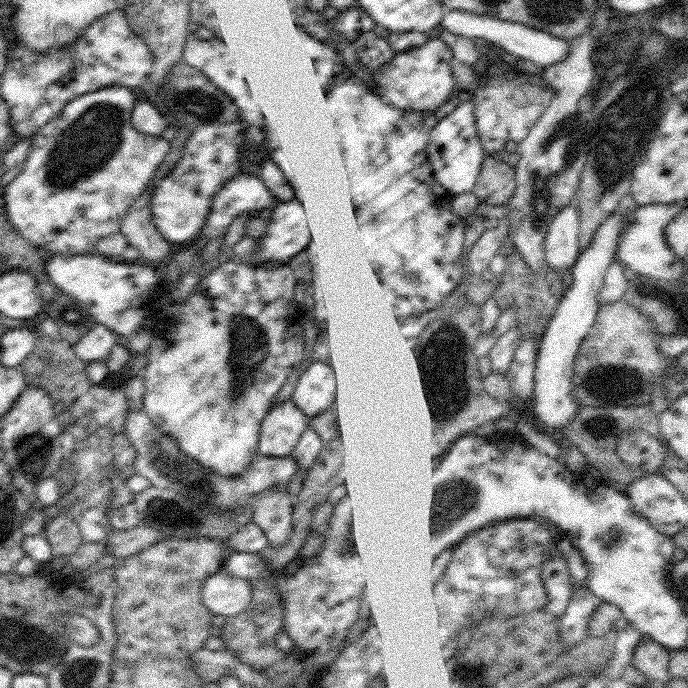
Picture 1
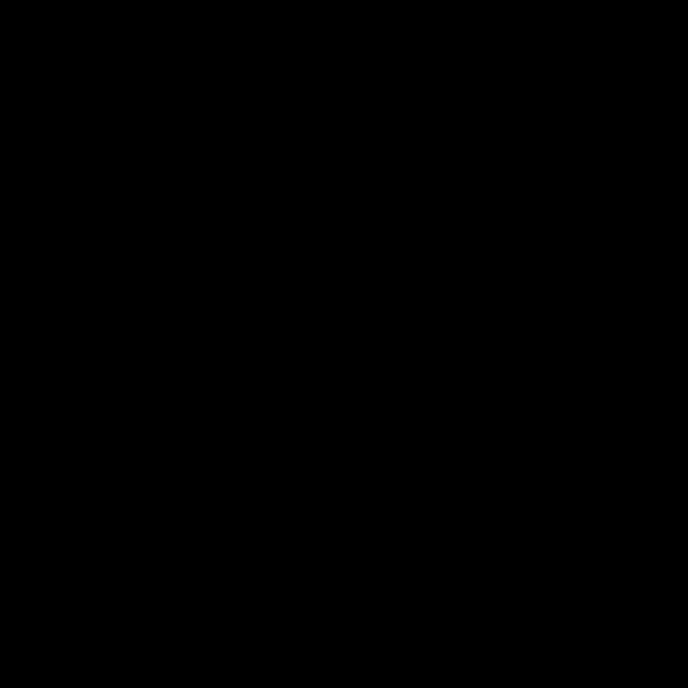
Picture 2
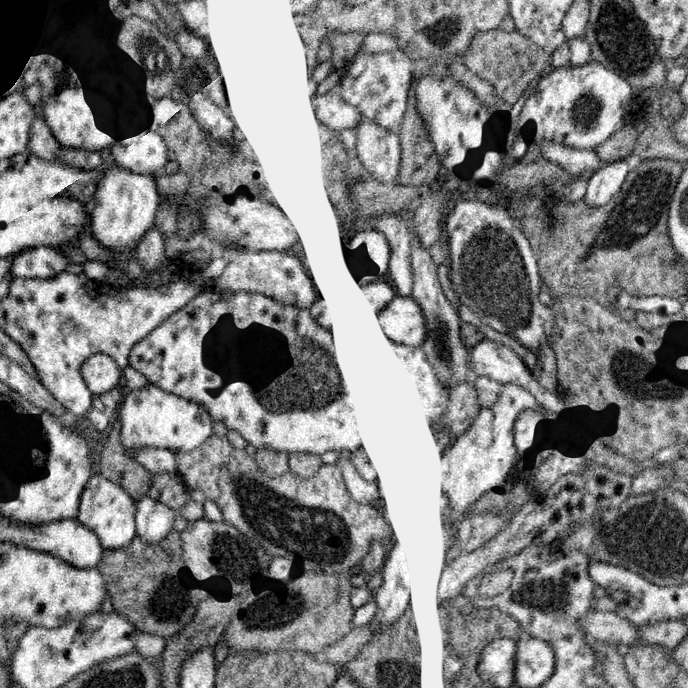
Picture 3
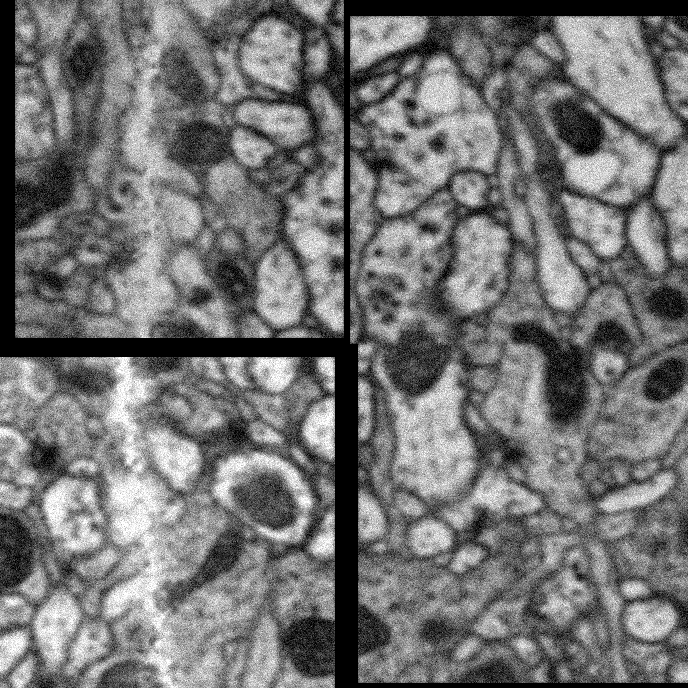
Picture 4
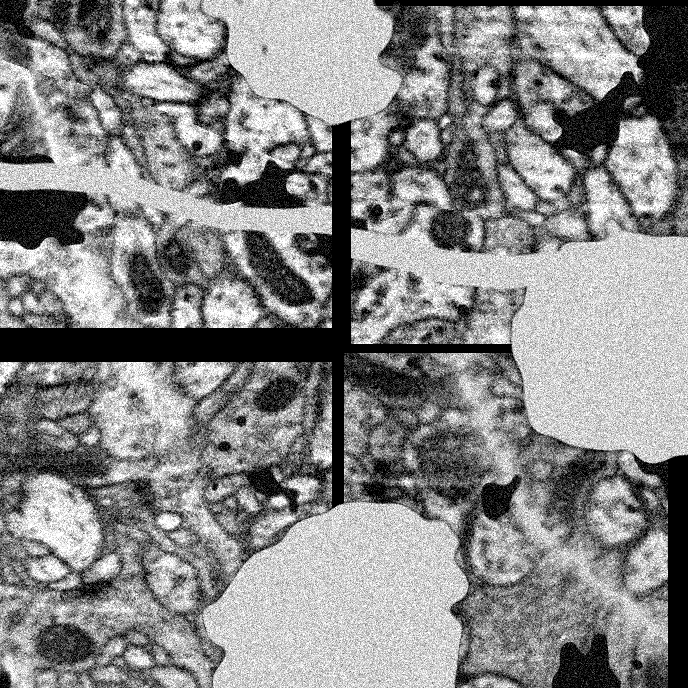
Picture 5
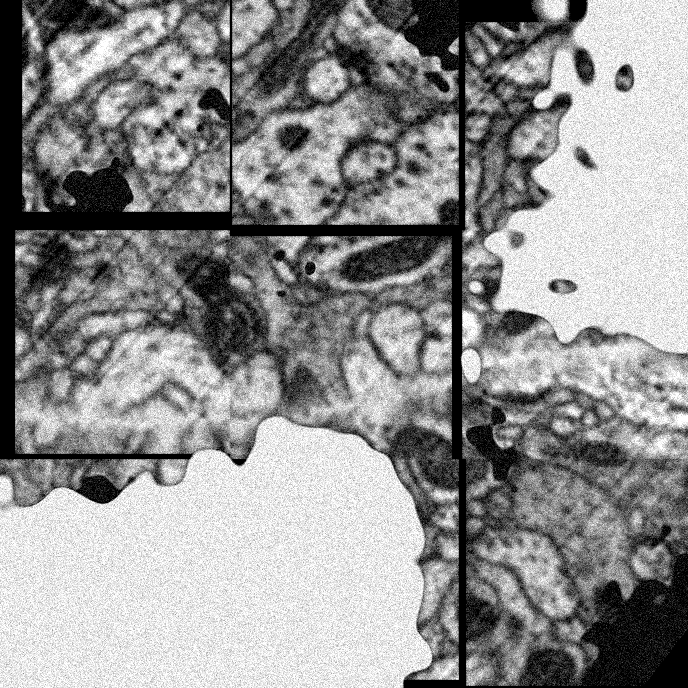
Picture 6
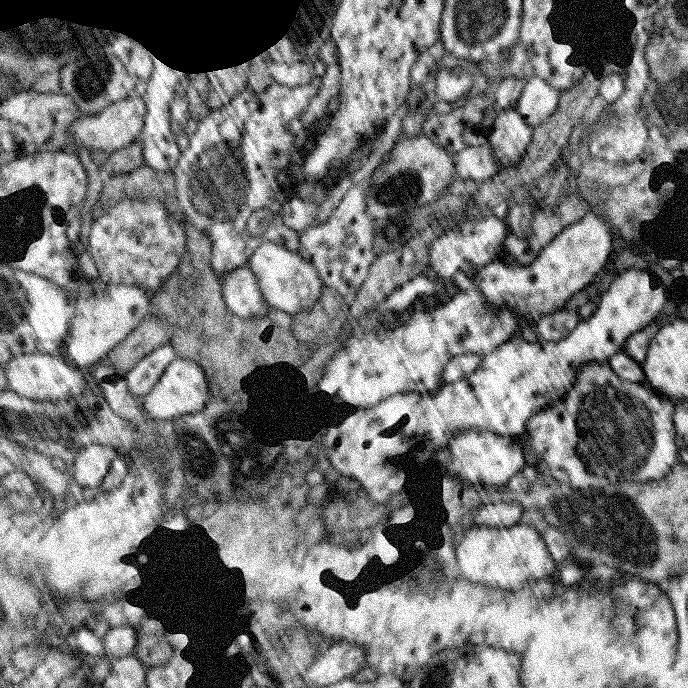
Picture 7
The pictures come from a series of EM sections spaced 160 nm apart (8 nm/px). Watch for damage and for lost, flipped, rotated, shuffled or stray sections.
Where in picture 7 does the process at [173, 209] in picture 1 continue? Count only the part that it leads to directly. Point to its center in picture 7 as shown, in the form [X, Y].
[489, 460]

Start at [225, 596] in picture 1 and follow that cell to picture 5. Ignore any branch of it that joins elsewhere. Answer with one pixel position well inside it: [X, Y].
[47, 569]

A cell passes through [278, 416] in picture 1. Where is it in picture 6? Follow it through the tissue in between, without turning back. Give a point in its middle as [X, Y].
[256, 382]

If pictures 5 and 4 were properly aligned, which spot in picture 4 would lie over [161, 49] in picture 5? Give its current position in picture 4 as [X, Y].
[245, 82]

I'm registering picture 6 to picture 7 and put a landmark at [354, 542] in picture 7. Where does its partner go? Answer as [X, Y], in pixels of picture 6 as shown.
[204, 146]

